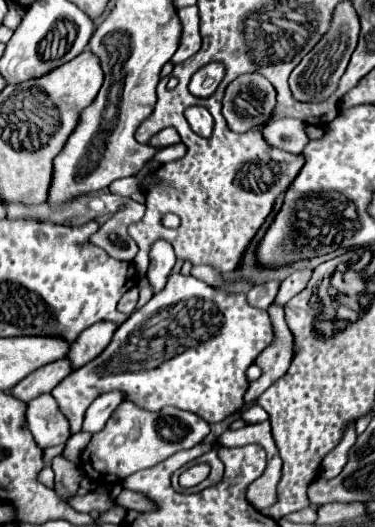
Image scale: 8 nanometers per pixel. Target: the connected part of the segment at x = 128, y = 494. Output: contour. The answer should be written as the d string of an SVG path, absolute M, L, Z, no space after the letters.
M125 489L117 497L117 503L125 509L135 509L135 511L153 511L153 507L157 507L153 499L145 499L145 495L139 495L137 491L129 491L129 489Z

